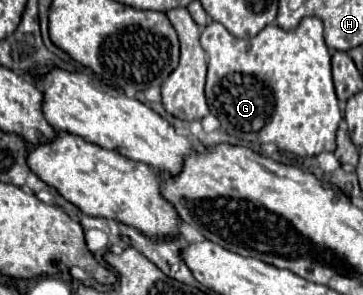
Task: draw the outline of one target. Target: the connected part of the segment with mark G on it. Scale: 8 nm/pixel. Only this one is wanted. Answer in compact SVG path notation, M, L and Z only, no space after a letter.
M304 18L296 30L282 30L278 24L268 24L254 38L236 38L222 24L210 22L200 36L200 44L208 54L206 100L210 112L220 120L222 132L228 136L258 144L270 142L280 150L296 156L318 156L320 152L336 150L336 130L343 119L334 94L330 52L324 42L324 26L318 18Z

